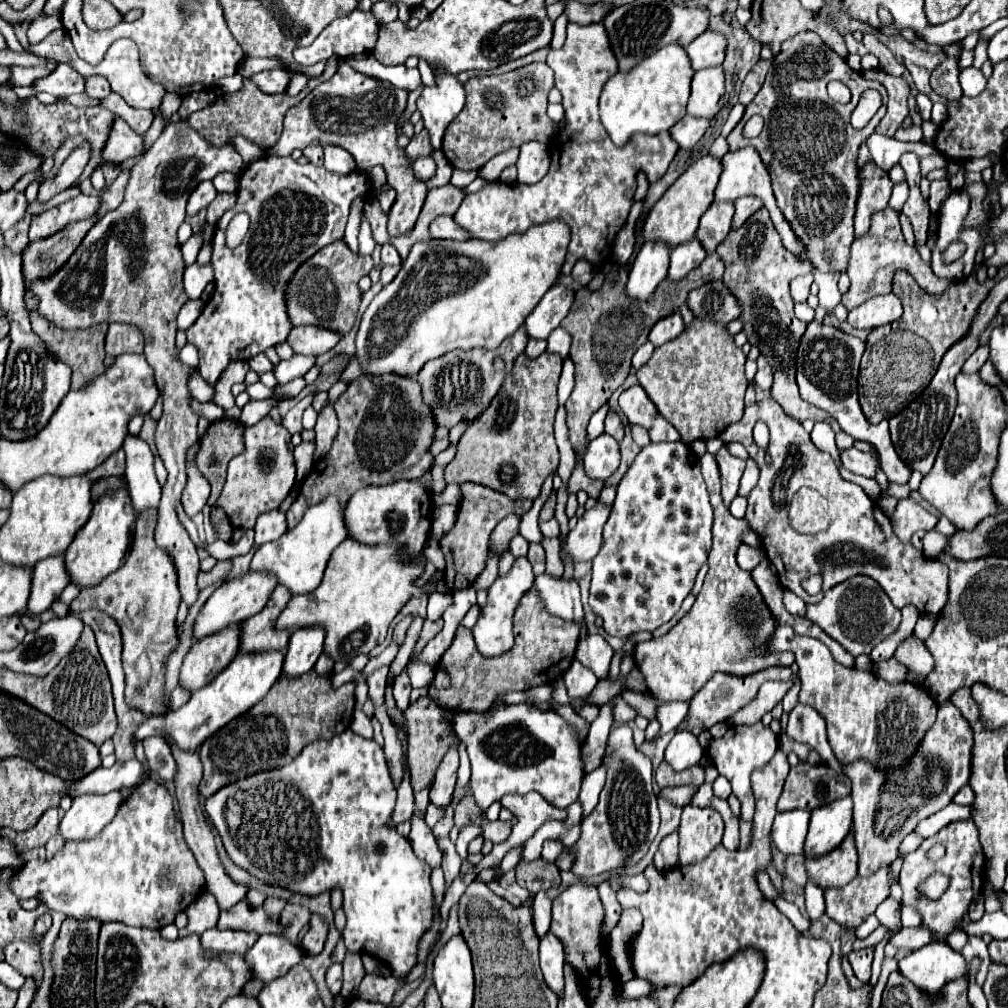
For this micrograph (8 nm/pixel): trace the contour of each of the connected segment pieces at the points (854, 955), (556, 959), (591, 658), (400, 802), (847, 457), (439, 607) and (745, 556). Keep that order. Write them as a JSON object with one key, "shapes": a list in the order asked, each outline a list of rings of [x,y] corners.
{"shapes":[[[[865,948],[865,950],[859,950],[859,952],[849,952],[849,962],[851,962],[851,968],[855,972],[855,976],[867,984],[869,978],[871,978],[871,962],[873,962],[873,948]]],[[[547,932],[541,938],[539,944],[539,956],[541,956],[541,970],[545,976],[547,986],[559,994],[563,990],[563,944],[551,934]]],[[[587,634],[579,642],[575,660],[579,660],[583,666],[587,666],[599,680],[605,680],[609,676],[611,656],[613,656],[613,650],[603,640],[603,636],[591,636],[591,634]]],[[[405,770],[405,778],[397,790],[397,806],[395,806],[395,814],[391,816],[391,828],[395,828],[399,822],[405,822],[411,818],[413,814],[413,790],[409,784],[409,772]]],[[[857,448],[843,450],[841,462],[845,470],[865,478],[875,478],[875,472],[879,468],[879,456],[875,452],[859,452]]],[[[437,591],[429,594],[427,604],[427,619],[432,621],[438,620],[451,602],[451,594],[444,595],[438,593]]],[[[741,544],[737,550],[737,564],[747,572],[751,572],[761,562],[761,558],[765,558],[761,548],[751,548],[747,544]]]]}

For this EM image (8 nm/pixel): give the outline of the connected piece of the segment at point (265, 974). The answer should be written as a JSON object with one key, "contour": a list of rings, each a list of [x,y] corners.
{"contour":[[[263,934],[245,954],[245,960],[251,964],[255,978],[271,982],[279,976],[285,976],[293,966],[301,964],[303,956],[305,950],[301,944],[291,944],[283,936]]]}

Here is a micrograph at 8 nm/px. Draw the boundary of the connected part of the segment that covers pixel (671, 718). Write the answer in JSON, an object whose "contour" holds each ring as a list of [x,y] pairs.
{"contour":[[[659,702],[659,712],[657,712],[657,720],[661,724],[661,730],[657,734],[659,736],[665,736],[667,732],[675,730],[679,724],[681,724],[681,718],[687,716],[687,706],[689,702]]]}

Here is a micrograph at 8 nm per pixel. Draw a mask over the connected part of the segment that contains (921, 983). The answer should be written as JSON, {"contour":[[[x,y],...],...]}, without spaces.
{"contour":[[[935,942],[901,958],[899,972],[921,990],[937,992],[945,982],[963,976],[965,960],[947,944]]]}

